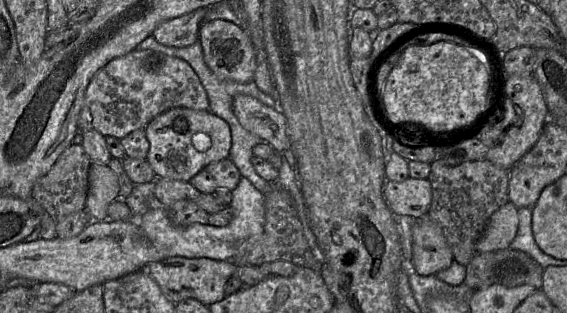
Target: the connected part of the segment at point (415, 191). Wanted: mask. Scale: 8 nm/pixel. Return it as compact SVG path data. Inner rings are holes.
M428 179L386 181L383 194L395 216L410 216L415 219L426 216L432 201L432 188Z

